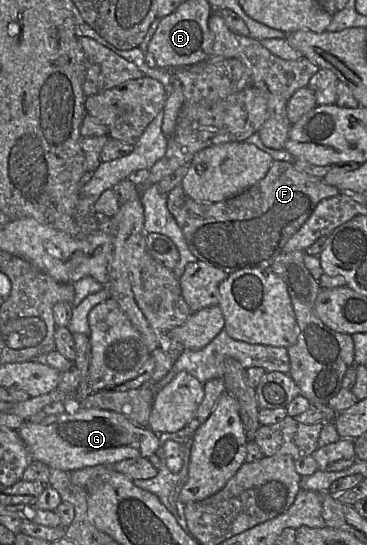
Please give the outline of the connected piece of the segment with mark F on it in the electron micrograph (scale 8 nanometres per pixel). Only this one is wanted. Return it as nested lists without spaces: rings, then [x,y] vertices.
[[[274,160],[261,181],[235,197],[217,203],[198,203],[179,184],[168,193],[167,208],[181,228],[189,251],[198,260],[229,275],[246,268],[271,267],[287,241],[309,218],[316,205],[323,199],[339,194],[335,185],[328,185],[322,178],[299,171],[289,162]]]

